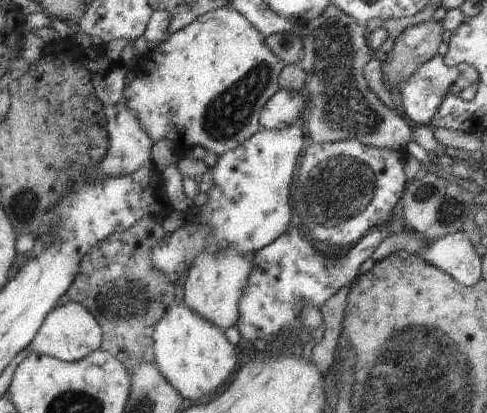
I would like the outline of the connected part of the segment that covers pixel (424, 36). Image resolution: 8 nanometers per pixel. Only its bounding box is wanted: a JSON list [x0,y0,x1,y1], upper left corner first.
[380,19,444,94]

